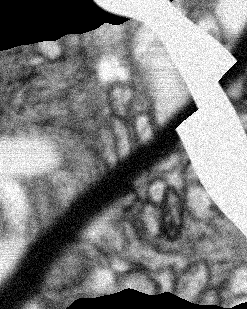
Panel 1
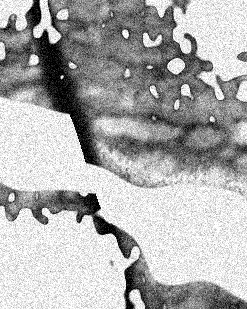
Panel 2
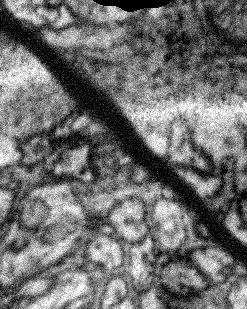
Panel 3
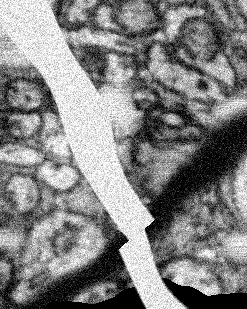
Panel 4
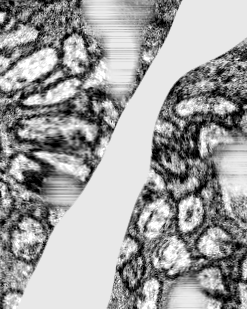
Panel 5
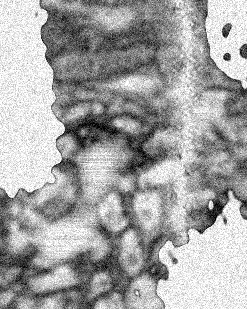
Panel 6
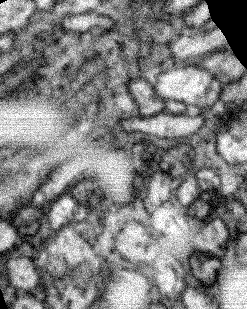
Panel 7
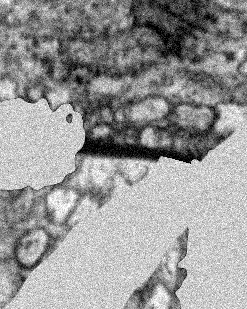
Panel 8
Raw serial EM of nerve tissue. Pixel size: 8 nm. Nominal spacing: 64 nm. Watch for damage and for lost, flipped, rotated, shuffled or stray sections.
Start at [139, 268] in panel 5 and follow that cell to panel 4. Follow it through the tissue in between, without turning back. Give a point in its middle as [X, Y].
[22, 125]

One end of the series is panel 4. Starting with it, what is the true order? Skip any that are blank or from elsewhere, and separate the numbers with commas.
4, 1, 6, 8, 3, 7, 2, 5

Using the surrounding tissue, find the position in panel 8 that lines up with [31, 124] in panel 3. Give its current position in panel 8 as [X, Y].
[198, 94]

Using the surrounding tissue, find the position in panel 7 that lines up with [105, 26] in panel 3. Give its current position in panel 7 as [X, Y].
[16, 41]

